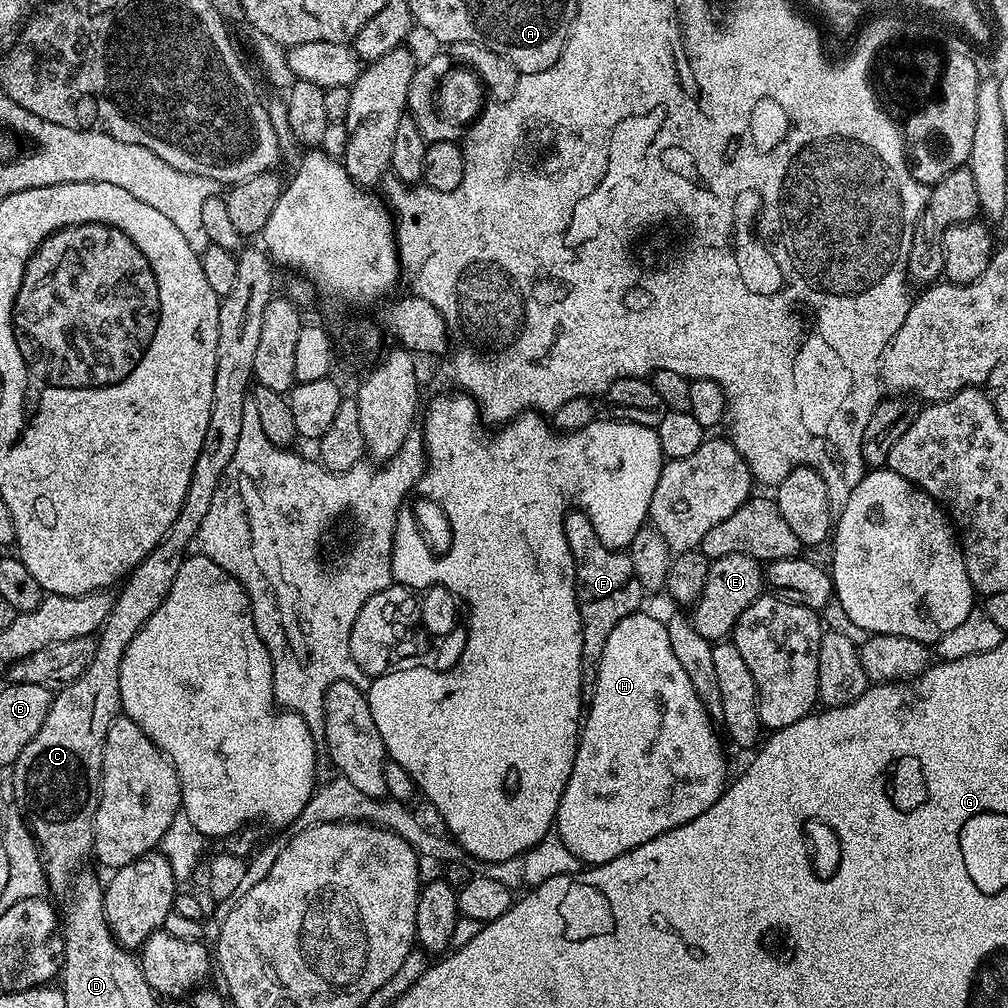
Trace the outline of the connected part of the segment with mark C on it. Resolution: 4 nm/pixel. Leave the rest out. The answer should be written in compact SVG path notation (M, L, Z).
M241 247L236 261L238 262L238 279L234 290L222 297L218 310L218 346L216 347L216 365L214 366L214 398L210 406L210 422L206 425L206 438L202 438L202 450L198 450L198 458L194 462L194 474L190 474L190 486L186 486L186 498L182 502L182 510L178 510L178 518L174 518L174 526L168 533L142 558L133 572L129 572L123 581L118 595L112 603L106 622L100 627L95 637L96 649L94 658L86 670L72 684L63 685L53 695L52 705L46 714L46 722L42 722L42 730L26 742L26 750L18 754L15 764L11 765L12 792L20 803L19 811L29 828L36 845L40 847L40 861L44 863L44 873L48 883L47 891L53 897L67 897L72 891L72 881L85 867L84 859L93 855L92 824L96 821L96 811L100 805L100 783L102 782L102 758L106 746L106 734L116 717L121 715L120 706L120 667L126 654L126 646L134 642L134 634L146 626L146 622L166 602L166 594L170 594L170 586L174 586L174 578L178 578L178 570L193 547L198 526L202 526L210 502L214 502L214 490L222 482L222 474L226 474L226 466L230 466L230 458L234 458L234 449L238 446L238 437L242 434L242 409L250 399L250 389L254 384L254 354L258 350L258 341L262 335L262 317L266 314L266 306L274 298L272 287L276 284L276 276L272 273L274 261L267 251L259 247Z

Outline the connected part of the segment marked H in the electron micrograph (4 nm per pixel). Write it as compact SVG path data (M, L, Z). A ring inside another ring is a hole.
M637 610L637 611L635 611L635 612L633 612L633 613L632 613L632 615L631 615L631 616L627 616L627 617L626 617L626 618L622 618L622 622L618 622L618 626L614 626L614 631L613 631L613 632L612 632L612 633L610 633L610 638L606 638L606 646L605 646L605 647L604 647L604 648L603 648L603 650L602 650L602 658L601 658L601 659L600 659L600 664L599 664L599 666L597 666L597 668L596 668L596 678L595 678L595 682L596 682L596 689L595 689L595 690L594 690L594 691L593 691L593 692L592 692L592 693L590 693L590 700L592 700L592 705L590 705L590 706L589 706L589 708L588 708L588 705L587 705L587 708L586 708L586 715L585 715L585 716L584 716L584 717L583 717L583 720L582 720L582 727L581 727L581 730L580 730L580 741L579 741L579 742L578 742L578 746L577 746L577 747L576 747L576 757L575 757L575 758L574 758L574 770L570 770L570 778L569 778L569 779L568 779L568 781L567 781L567 782L566 782L566 790L562 790L562 802L558 802L558 810L557 810L557 811L556 811L556 822L555 822L555 825L554 825L554 832L555 832L555 833L556 833L556 834L557 834L557 835L559 835L559 836L560 836L560 838L561 838L561 840L562 840L562 842L564 842L564 843L565 843L565 844L566 844L566 846L567 846L567 847L568 847L568 848L569 848L569 850L570 850L570 853L571 853L571 854L574 854L574 855L576 855L576 856L577 856L577 858L578 858L578 859L579 859L579 860L580 860L580 862L581 862L581 865L584 865L584 866L595 866L595 865L598 865L598 864L605 864L605 863L606 863L606 862L610 862L610 861L611 861L611 860L613 860L613 859L614 859L614 858L618 858L618 857L619 857L619 856L621 856L621 855L622 855L622 854L626 854L626 853L627 853L627 852L629 852L629 851L630 851L630 850L634 850L634 849L635 849L635 848L637 848L637 847L638 847L638 846L642 846L642 842L650 842L650 841L651 841L651 840L653 840L653 839L654 839L654 838L658 838L658 834L662 834L662 833L663 833L663 832L665 832L665 831L666 831L666 830L674 830L674 829L675 829L675 828L677 828L677 827L678 827L678 826L682 826L682 825L683 825L683 824L685 824L685 823L686 823L686 822L690 822L690 821L691 821L691 820L693 820L693 819L694 819L694 818L698 818L698 814L702 814L702 813L703 813L703 812L705 812L705 811L706 811L706 810L710 810L710 806L714 806L714 802L715 802L715 801L716 801L716 799L717 799L717 798L718 798L718 797L719 797L719 796L721 796L721 794L723 794L723 793L724 793L724 790L725 790L725 787L726 787L726 779L725 779L725 780L724 780L724 748L723 748L723 746L722 746L722 745L720 745L720 736L721 736L721 733L720 733L720 732L719 732L719 731L718 731L718 728L717 728L717 732L718 732L718 733L716 733L716 728L715 728L715 726L714 726L714 725L712 725L712 724L715 724L715 723L714 723L714 717L712 717L712 715L711 715L711 714L709 714L709 712L708 712L708 711L707 711L707 710L706 710L706 706L705 706L705 705L704 705L704 703L703 703L703 702L702 702L702 698L698 698L698 690L694 690L694 685L693 685L693 684L691 684L691 682L690 682L690 678L689 678L689 677L688 677L688 676L687 676L687 675L686 675L686 670L682 670L682 666L681 666L681 664L680 664L680 663L678 663L678 657L676 657L676 656L675 656L675 655L674 655L674 650L670 650L670 634L669 634L669 633L668 633L668 626L667 626L667 623L665 623L665 621L664 621L664 620L663 620L663 619L661 619L661 620L655 620L655 618L654 618L654 617L652 617L652 616L647 616L647 614L646 614L646 613L644 613L644 610Z

